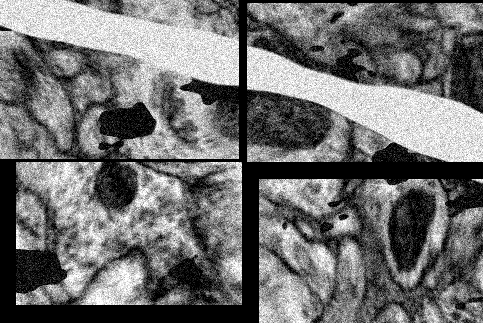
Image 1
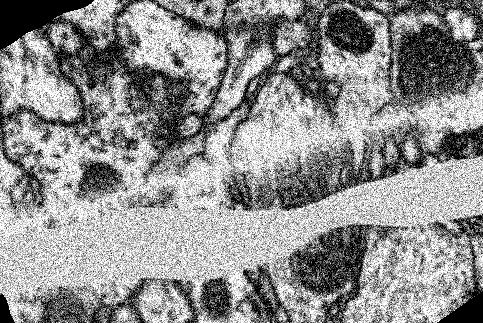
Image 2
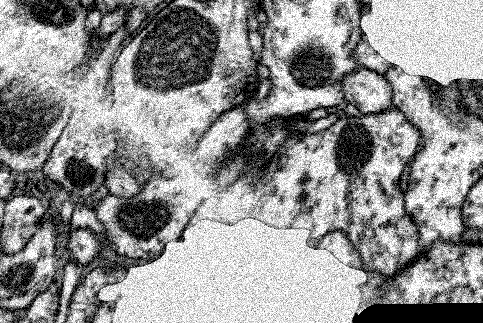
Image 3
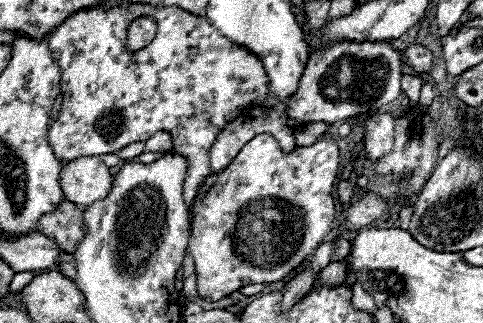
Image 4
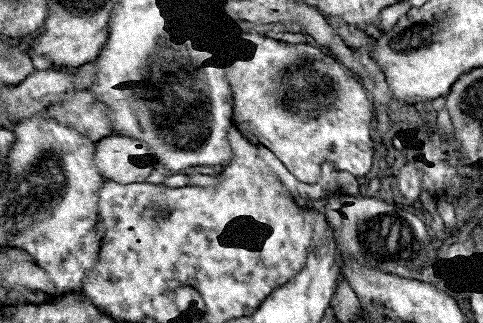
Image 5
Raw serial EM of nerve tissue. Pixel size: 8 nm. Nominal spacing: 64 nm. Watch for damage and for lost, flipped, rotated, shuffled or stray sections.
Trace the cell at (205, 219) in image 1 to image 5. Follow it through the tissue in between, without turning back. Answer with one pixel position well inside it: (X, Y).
(290, 315)

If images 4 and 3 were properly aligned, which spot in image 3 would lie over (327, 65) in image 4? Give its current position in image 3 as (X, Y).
(161, 232)

